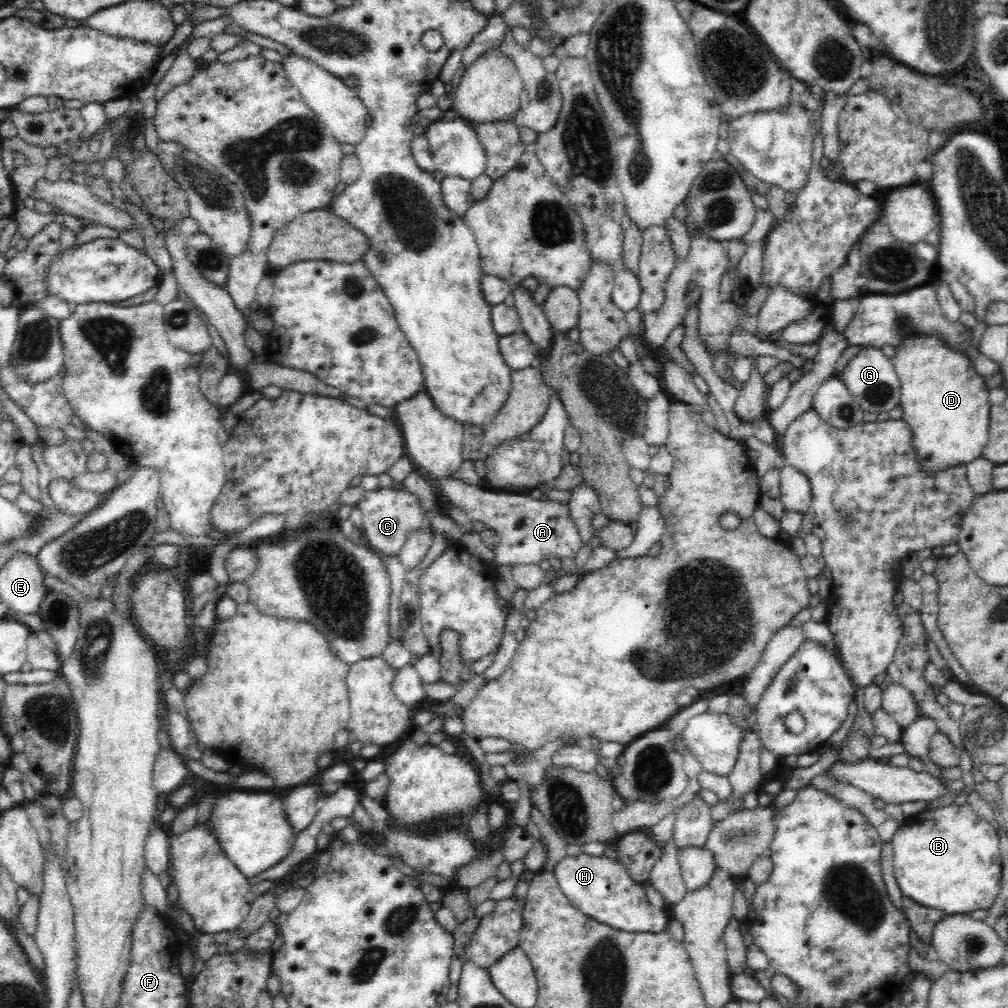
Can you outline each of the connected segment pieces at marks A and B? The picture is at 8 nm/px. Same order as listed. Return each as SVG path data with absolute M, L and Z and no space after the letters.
M448 477L441 482L442 492L454 506L466 512L472 521L486 525L494 532L498 545L493 551L496 554L496 565L536 564L548 559L576 559L583 547L578 526L570 516L569 506L563 502L542 498L536 500L530 495L504 493L501 489L491 490L482 484L471 485L462 479Z
M968 803L962 806L947 805L928 812L932 812L936 820L922 820L912 826L904 823L891 840L893 872L902 894L922 906L939 908L947 915L989 909L997 899L1002 880L1002 855L997 830L974 813Z

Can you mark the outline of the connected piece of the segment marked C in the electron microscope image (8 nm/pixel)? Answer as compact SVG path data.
M378 487L376 490L364 490L358 504L363 516L364 542L372 551L382 556L399 556L408 536L418 532L427 523L419 498L404 487Z

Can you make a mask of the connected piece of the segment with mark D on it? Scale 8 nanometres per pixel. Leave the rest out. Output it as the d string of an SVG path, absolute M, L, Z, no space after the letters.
M914 334L900 341L891 361L901 382L900 406L904 410L903 419L910 425L913 434L918 462L926 470L944 470L954 464L966 464L982 457L989 439L991 404L985 377L976 373L973 356L962 353L960 349L950 348L950 345L935 334Z

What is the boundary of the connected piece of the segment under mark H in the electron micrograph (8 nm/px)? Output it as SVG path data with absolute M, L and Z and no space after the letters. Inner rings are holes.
M581 853L579 856L566 856L553 868L554 876L560 890L576 909L584 914L607 924L612 928L626 932L662 932L668 924L668 914L650 904L644 894L644 887L637 883L614 857L590 856Z

